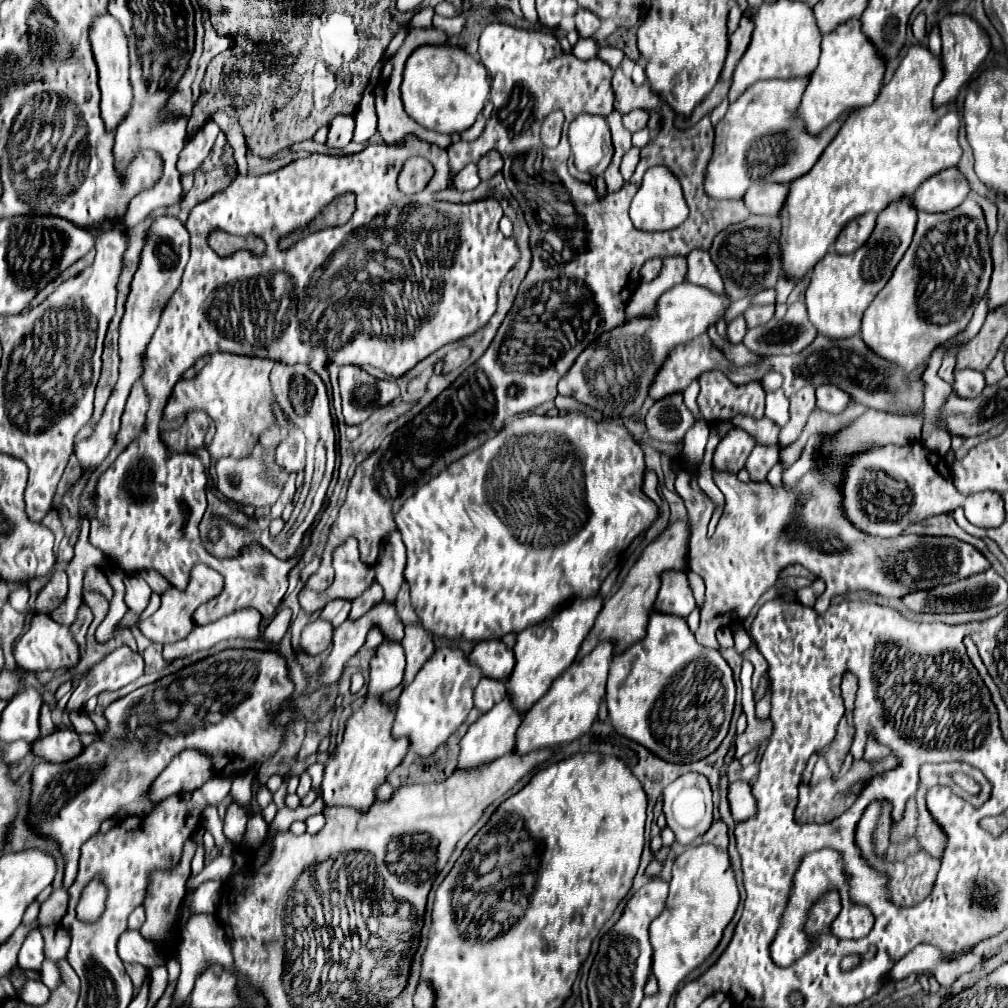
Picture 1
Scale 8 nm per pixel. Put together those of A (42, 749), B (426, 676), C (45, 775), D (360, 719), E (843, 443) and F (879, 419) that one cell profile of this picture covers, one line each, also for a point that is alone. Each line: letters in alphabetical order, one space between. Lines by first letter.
A
B
C
D
E F

